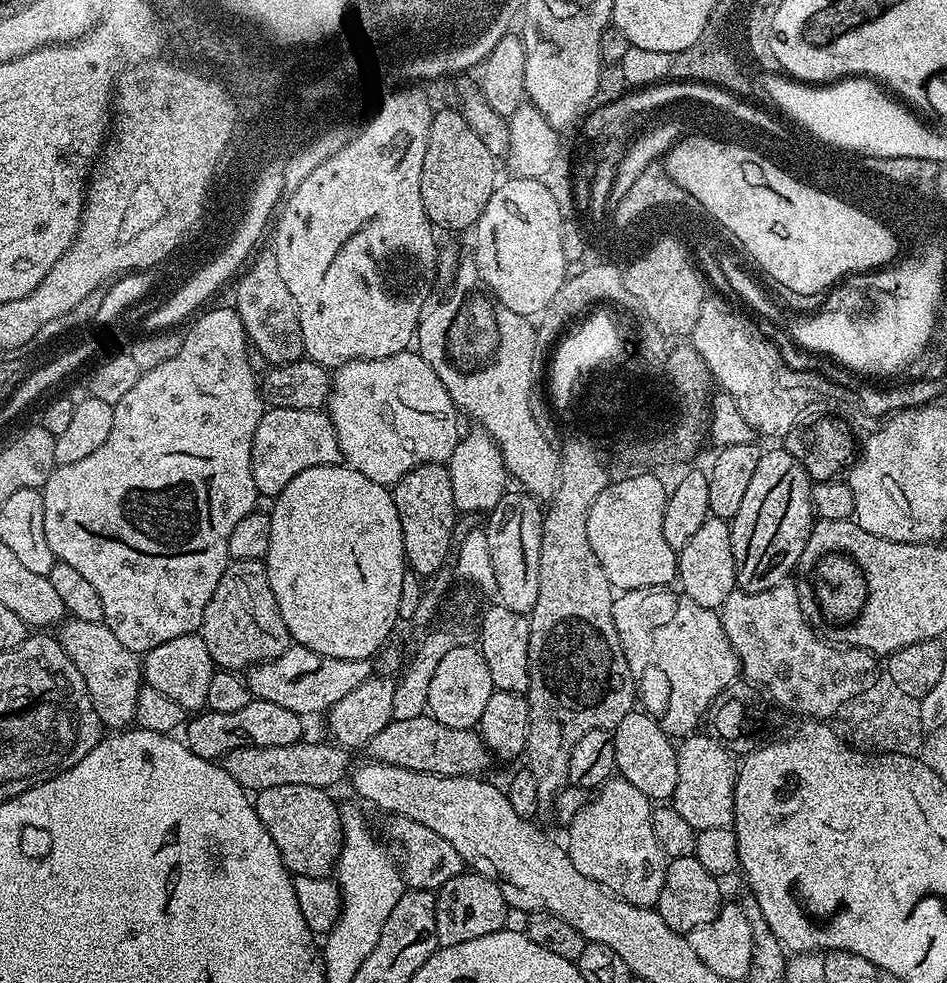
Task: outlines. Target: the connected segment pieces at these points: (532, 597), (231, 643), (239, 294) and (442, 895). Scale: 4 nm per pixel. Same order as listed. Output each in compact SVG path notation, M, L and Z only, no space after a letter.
M509 490L486 516L486 542L490 542L490 562L494 565L495 595L500 595L499 603L510 610L525 614L531 614L534 602L538 602L538 558L545 513L536 504L539 504L537 497L523 490Z
M232 560L228 563L206 606L198 634L202 642L206 642L206 650L210 650L213 665L235 673L278 658L290 647L286 622L282 622L274 590L270 590L268 565L264 560Z
M265 250L248 269L240 276L236 284L236 301L234 301L236 313L242 318L244 333L248 335L249 345L255 351L262 354L269 365L289 364L304 356L304 343L302 342L302 326L298 322L298 310L294 298L287 288L286 282L282 282L282 274L278 274L278 262L276 253Z
M466 870L458 878L450 878L441 888L435 889L436 909L434 910L434 930L436 942L441 948L458 946L458 942L470 942L473 938L486 938L486 934L505 931L510 915L502 890L490 878Z

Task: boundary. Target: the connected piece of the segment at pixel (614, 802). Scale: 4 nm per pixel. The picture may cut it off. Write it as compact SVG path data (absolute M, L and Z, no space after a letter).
M613 778L600 785L588 804L582 810L578 810L578 814L566 828L568 832L566 851L574 862L574 866L578 866L579 872L589 876L591 880L596 880L615 896L620 896L626 902L639 908L655 906L664 885L666 857L662 846L658 846L658 838L654 838L653 807L653 801L648 800L646 794L642 794L642 790L630 786L630 782Z

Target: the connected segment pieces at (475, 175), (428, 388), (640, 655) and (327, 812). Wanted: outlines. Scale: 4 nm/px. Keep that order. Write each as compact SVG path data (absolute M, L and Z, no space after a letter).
M452 107L440 112L439 109L430 122L426 158L422 158L422 206L430 223L452 232L471 229L498 186L496 164L497 157L486 150L482 138L470 130L470 122L462 118L459 110Z
M405 350L393 356L378 358L377 360L347 360L345 364L339 365L331 373L331 378L332 391L328 393L326 411L328 417L332 419L332 425L338 438L340 454L343 463L347 467L366 474L366 478L370 478L379 484L395 486L412 468L417 468L423 464L444 464L454 454L454 446L462 439L462 431L460 432L459 426L456 425L456 416L458 417L456 403L450 398L446 386L442 386L442 378L438 378L438 374L434 374L434 370L430 370L430 366L421 358L419 351Z
M640 588L621 591L612 602L612 617L618 630L618 642L626 654L626 662L631 668L641 666L644 662L660 664L668 672L671 687L675 689L674 706L667 715L664 733L673 738L688 738L707 717L708 707L722 694L722 690L733 687L741 675L740 660L726 638L719 615L706 606L698 606L692 600L684 604L670 628L668 636L648 636L648 606L640 606Z
M270 786L270 790L255 793L258 818L262 818L262 826L266 826L270 838L274 838L274 846L278 846L278 854L282 854L282 862L293 877L322 878L333 875L340 848L344 845L344 821L341 809L336 809L335 802L328 796L331 795L325 789L314 786Z

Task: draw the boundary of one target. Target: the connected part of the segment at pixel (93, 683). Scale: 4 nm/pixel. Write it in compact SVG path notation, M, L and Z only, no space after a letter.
M75 618L65 619L59 625L58 639L86 682L86 690L92 696L101 725L108 730L131 725L136 719L138 694L142 687L142 664L137 653L126 650L103 622L91 624Z

